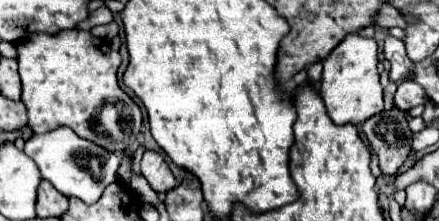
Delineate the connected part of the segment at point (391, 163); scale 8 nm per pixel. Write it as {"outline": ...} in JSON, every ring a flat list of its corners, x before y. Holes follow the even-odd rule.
{"outline":[[399,108,383,110,379,116,371,116,371,120,365,120,363,124,363,132,379,158,379,168,383,174,397,174,411,154,413,132,407,124,407,112],[381,136,387,136,387,140]]}

